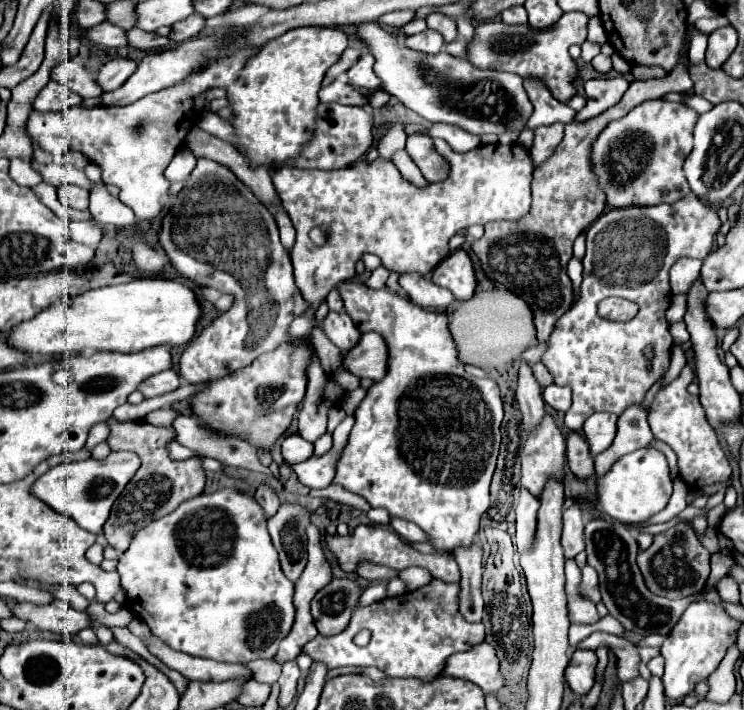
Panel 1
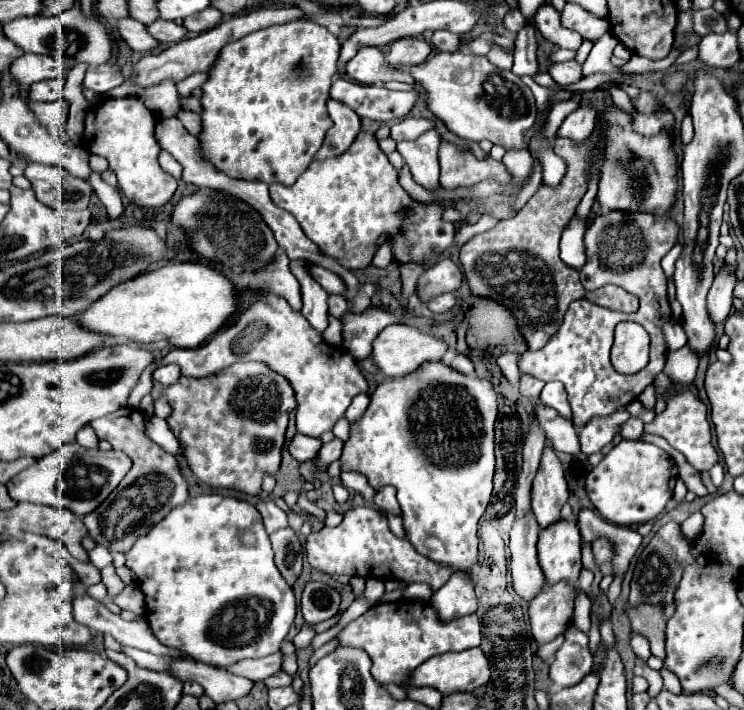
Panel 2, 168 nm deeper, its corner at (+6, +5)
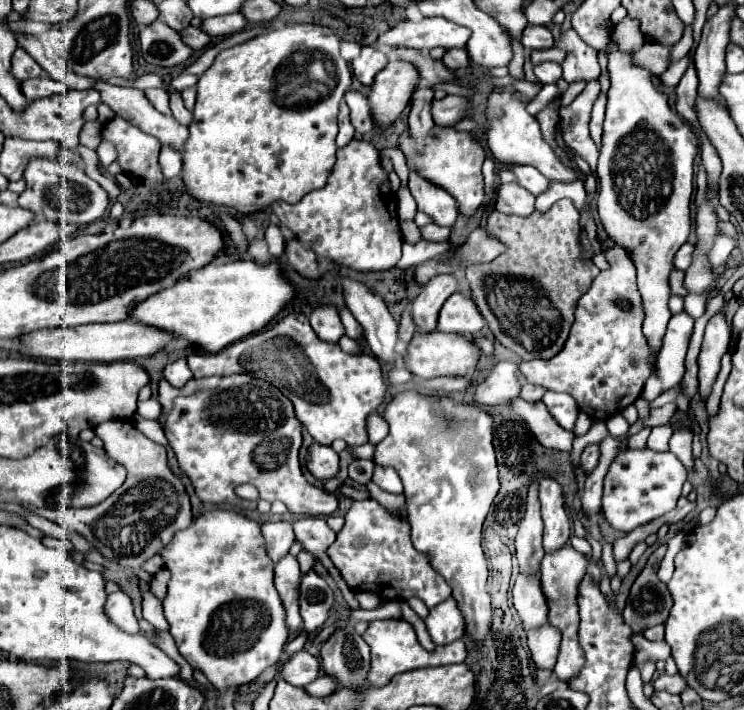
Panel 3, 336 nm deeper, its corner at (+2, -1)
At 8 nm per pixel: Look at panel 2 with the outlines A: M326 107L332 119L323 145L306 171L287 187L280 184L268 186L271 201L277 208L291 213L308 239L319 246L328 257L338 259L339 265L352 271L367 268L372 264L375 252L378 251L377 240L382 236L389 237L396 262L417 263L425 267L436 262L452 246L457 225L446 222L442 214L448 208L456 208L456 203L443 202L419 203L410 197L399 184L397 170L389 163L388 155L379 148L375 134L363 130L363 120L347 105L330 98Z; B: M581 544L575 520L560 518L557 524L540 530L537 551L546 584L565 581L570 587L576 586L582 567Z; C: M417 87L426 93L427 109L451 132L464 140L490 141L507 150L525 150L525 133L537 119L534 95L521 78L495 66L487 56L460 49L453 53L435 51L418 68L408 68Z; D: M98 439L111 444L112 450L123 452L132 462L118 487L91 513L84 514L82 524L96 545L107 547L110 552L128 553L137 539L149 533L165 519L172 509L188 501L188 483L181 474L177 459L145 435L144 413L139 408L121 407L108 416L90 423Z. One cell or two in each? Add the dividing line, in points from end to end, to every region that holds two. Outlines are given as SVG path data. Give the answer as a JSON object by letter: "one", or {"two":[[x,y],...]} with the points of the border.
{"A":{"two":[[363,130],[356,135],[347,148],[336,156],[314,160]]},"B":"one","C":"one","D":"one"}

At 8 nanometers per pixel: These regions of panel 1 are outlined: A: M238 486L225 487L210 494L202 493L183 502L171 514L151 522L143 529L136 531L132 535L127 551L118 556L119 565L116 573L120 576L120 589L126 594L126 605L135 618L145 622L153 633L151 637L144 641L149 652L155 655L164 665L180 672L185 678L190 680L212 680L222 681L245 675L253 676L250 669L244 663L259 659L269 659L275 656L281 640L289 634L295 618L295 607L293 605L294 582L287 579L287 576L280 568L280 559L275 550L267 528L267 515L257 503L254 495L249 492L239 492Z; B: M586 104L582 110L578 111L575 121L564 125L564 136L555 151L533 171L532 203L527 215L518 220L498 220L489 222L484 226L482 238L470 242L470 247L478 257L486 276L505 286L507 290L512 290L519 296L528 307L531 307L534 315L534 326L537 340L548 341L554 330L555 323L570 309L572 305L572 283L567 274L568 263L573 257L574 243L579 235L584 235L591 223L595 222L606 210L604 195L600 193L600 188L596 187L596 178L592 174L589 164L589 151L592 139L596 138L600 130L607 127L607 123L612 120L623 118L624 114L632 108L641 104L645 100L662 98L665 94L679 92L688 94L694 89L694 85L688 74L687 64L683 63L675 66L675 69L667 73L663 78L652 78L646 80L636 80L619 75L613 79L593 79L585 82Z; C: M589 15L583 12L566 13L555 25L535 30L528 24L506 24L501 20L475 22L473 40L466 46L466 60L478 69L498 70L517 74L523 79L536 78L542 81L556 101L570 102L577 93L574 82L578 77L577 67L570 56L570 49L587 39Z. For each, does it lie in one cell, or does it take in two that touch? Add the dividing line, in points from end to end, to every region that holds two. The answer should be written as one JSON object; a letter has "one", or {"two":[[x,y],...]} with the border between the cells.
{"A":{"two":[[153,635],[178,651],[198,657],[243,665]]},"B":{"two":[[630,80],[627,89],[616,103],[592,117],[575,121]]},"C":"one"}

